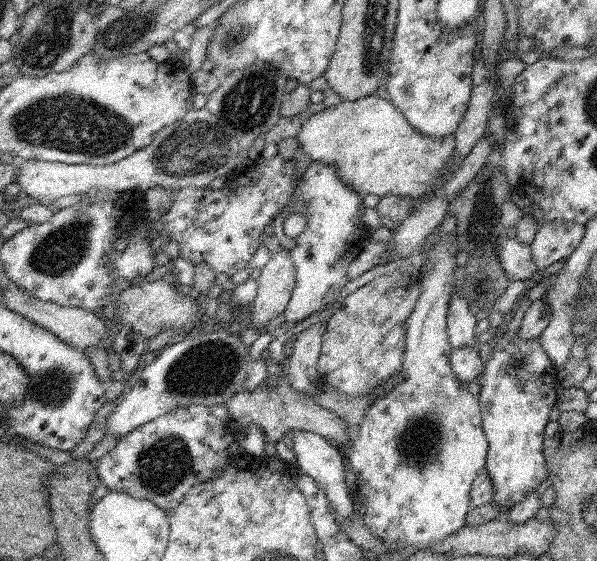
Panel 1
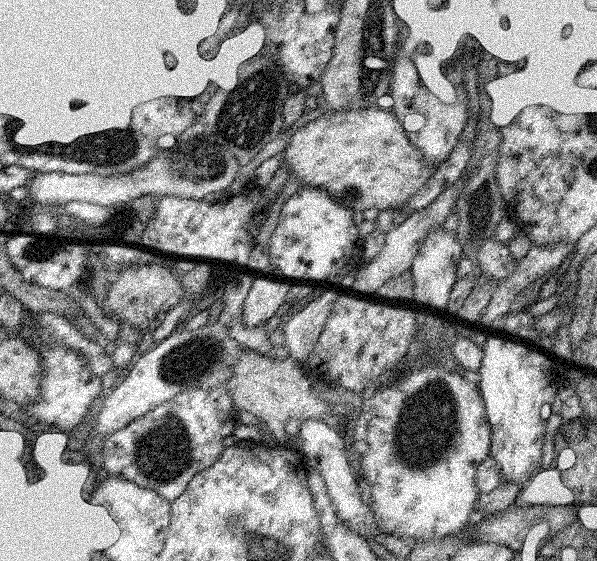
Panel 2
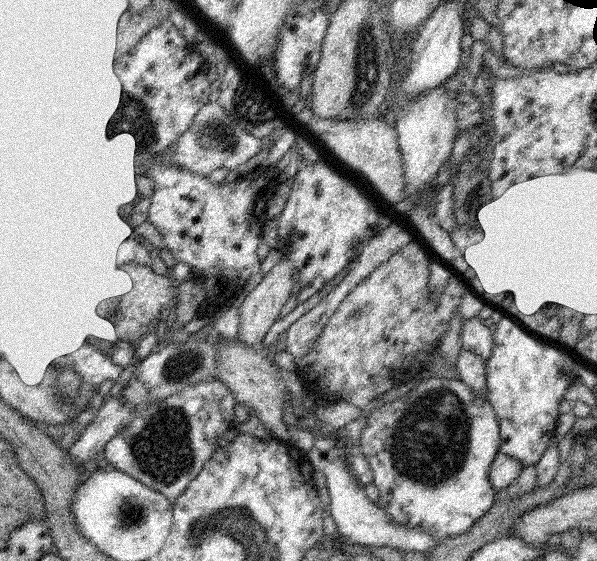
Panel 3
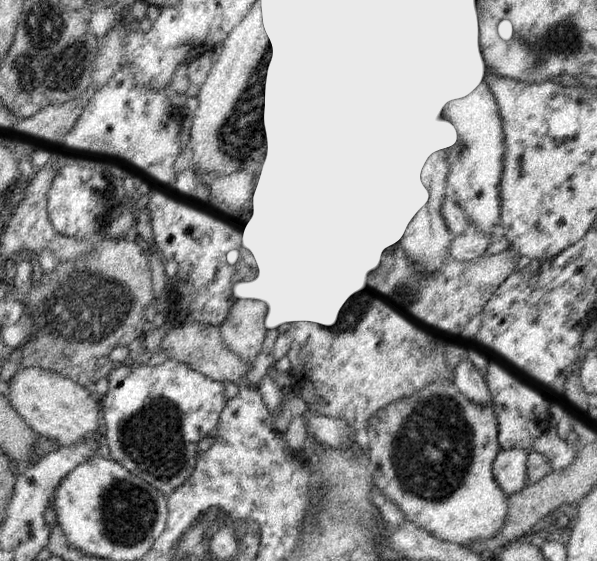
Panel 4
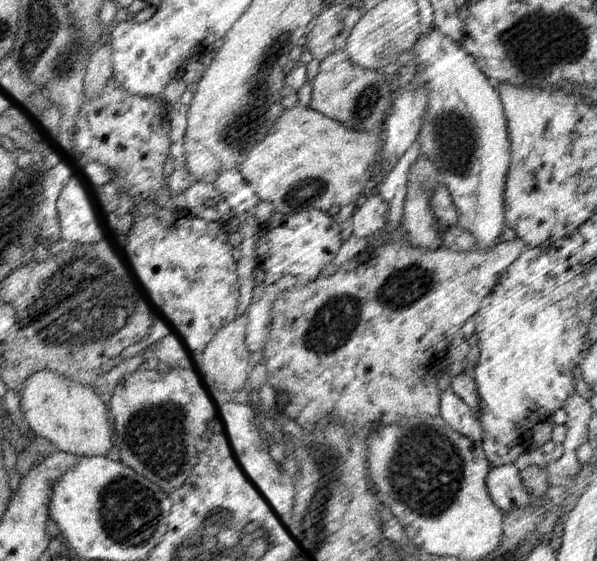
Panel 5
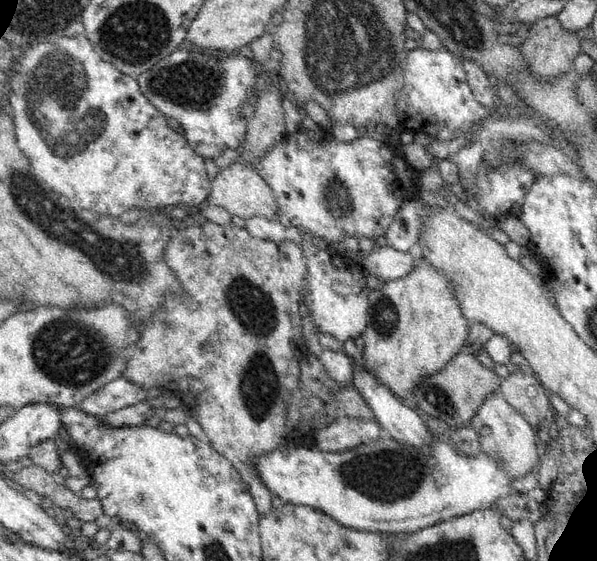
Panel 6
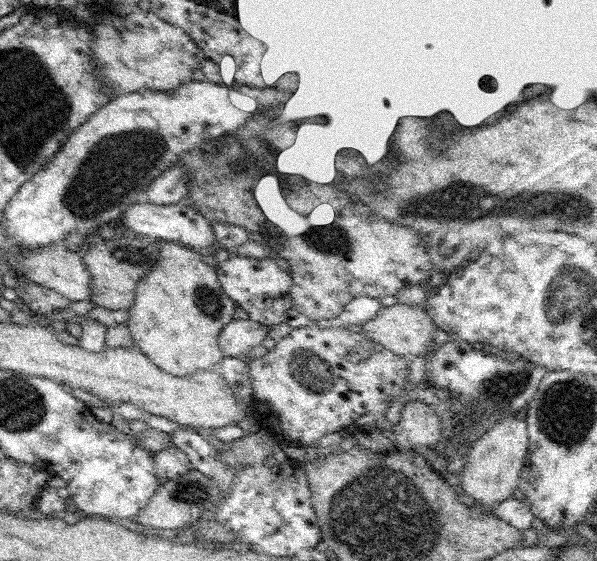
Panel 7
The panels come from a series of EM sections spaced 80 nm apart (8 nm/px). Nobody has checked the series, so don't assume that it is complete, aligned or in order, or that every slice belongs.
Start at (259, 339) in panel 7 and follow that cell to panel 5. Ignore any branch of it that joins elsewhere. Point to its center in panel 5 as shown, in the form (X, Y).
(243, 200)

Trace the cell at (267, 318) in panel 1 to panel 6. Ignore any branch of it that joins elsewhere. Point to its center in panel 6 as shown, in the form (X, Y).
(238, 190)

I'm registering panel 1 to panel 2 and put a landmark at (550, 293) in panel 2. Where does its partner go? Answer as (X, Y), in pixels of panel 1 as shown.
(553, 280)

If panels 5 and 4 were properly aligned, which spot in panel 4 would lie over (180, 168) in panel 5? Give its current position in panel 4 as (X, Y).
(184, 177)

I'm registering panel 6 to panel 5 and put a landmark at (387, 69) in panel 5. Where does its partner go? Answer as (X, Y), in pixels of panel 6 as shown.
(471, 438)

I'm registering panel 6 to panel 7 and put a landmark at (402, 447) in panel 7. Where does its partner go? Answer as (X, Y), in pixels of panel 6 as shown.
(297, 85)

